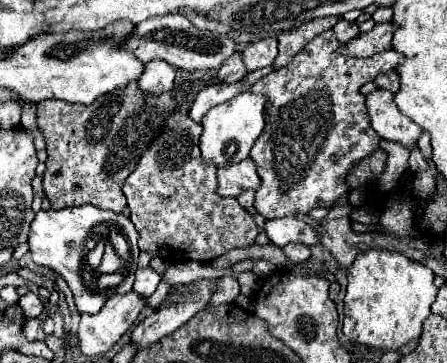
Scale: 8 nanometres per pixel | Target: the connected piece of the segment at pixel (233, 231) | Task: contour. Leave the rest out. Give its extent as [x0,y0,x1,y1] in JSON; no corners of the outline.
[122,106,258,262]

